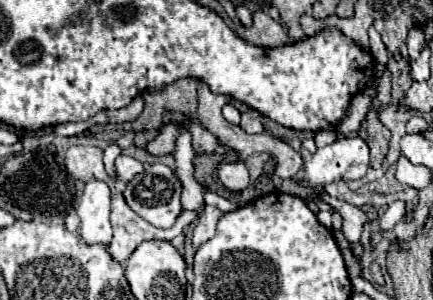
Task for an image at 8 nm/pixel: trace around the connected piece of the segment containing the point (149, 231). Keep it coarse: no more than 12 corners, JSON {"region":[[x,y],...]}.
{"region":[[122,193],[112,197],[112,257],[126,263],[146,239],[172,241],[194,213],[182,213],[174,227],[156,229],[140,219]]}

